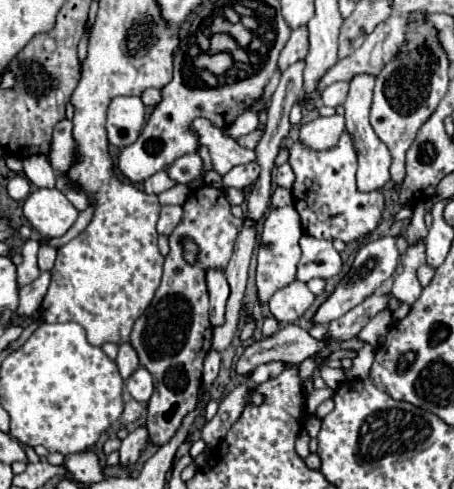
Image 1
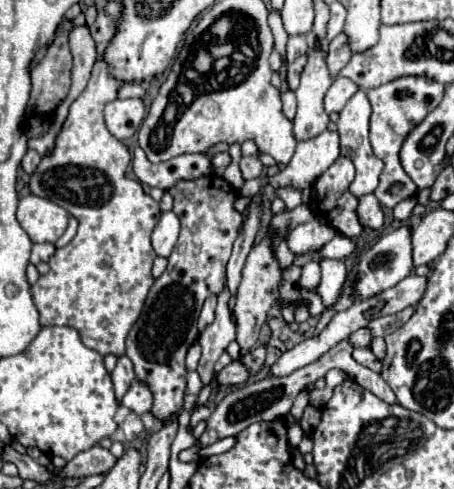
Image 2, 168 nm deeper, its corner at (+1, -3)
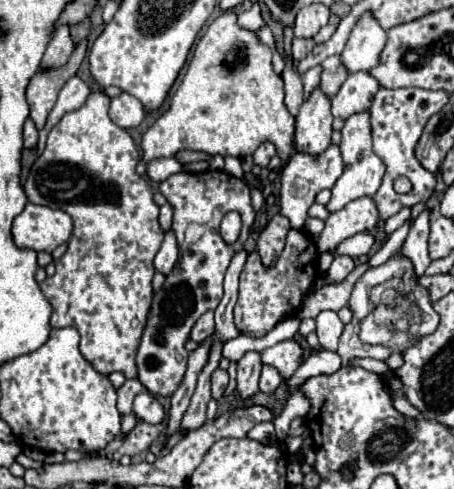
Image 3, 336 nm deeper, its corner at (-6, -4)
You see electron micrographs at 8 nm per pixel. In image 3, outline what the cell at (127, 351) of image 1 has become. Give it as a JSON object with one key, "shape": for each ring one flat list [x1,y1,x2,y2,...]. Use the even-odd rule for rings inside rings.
{"shape":[[127,380,119,390,117,390,117,410,121,416,129,414,133,410,133,400,135,396,143,392,143,384,139,380]]}

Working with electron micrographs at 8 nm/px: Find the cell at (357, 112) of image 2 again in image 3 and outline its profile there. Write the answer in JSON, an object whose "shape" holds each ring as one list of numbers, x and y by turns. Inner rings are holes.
{"shape":[[367,112,353,114,351,118,345,120,345,126,341,130,339,148,341,148,345,170,333,186,333,196,331,196,331,202,327,204,329,212,341,210,351,200,357,200,357,198,363,198,363,196,373,196,379,190,381,178,385,174,385,164,379,160,379,156,371,148,371,124,369,124,369,114]]}

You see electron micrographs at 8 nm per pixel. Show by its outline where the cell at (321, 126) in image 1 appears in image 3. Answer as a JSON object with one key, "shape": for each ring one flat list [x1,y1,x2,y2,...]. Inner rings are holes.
{"shape":[[331,144,323,154,319,156,309,156,303,152,297,152,295,156,289,158,287,166,283,168,281,174,281,214,289,218,291,228,301,230,305,220,307,220,307,210,309,206,315,202,315,196,325,190,325,188,333,188,333,184,337,182,337,178,343,174,343,160,341,160,341,152,339,146]]}

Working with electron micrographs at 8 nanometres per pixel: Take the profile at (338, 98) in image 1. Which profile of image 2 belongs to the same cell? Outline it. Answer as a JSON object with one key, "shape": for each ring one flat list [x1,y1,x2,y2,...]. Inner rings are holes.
{"shape":[[338,77,334,79,332,87,328,89,326,97,324,97,324,109,326,113,334,113,334,111,342,111,342,107,348,103,348,99,358,91,358,85,352,83,350,79]]}

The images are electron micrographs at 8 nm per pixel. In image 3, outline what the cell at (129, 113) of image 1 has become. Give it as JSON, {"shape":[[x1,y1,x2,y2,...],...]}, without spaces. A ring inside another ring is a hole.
{"shape":[[121,92,119,96,111,98,109,116,121,128,135,128,135,126,141,124,145,110,143,110,143,104,137,98,133,98,127,92]]}

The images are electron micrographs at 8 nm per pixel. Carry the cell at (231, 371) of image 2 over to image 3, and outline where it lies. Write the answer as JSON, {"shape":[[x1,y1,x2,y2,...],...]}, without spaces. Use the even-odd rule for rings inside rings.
{"shape":[[217,368,217,370,211,374,211,394,213,394,215,400,219,400,219,398,223,396,223,390,225,390,227,382,229,382,229,376,227,376,225,370]]}

